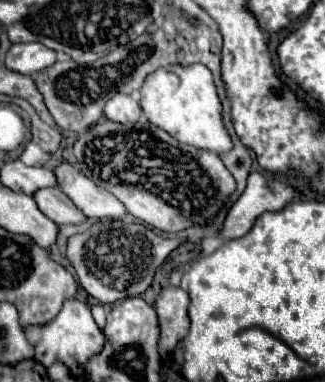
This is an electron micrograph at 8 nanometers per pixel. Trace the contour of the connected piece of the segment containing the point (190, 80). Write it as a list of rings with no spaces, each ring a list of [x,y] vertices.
[[[204,64],[164,66],[160,70],[154,70],[144,80],[140,94],[142,94],[140,106],[146,118],[152,124],[166,130],[168,134],[172,134],[176,140],[216,154],[232,150],[230,136],[222,122],[222,104],[216,94],[216,86],[212,82],[212,74]]]

